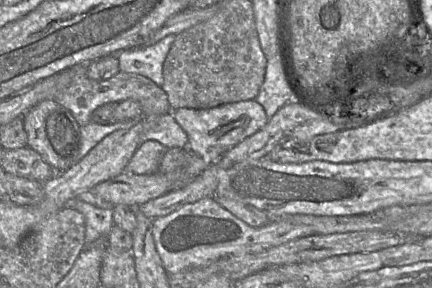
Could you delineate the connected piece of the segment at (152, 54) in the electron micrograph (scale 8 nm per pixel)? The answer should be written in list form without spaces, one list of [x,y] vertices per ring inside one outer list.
[[[168,35],[153,45],[125,49],[118,53],[119,71],[143,75],[159,87],[164,83],[163,63],[176,35]]]

